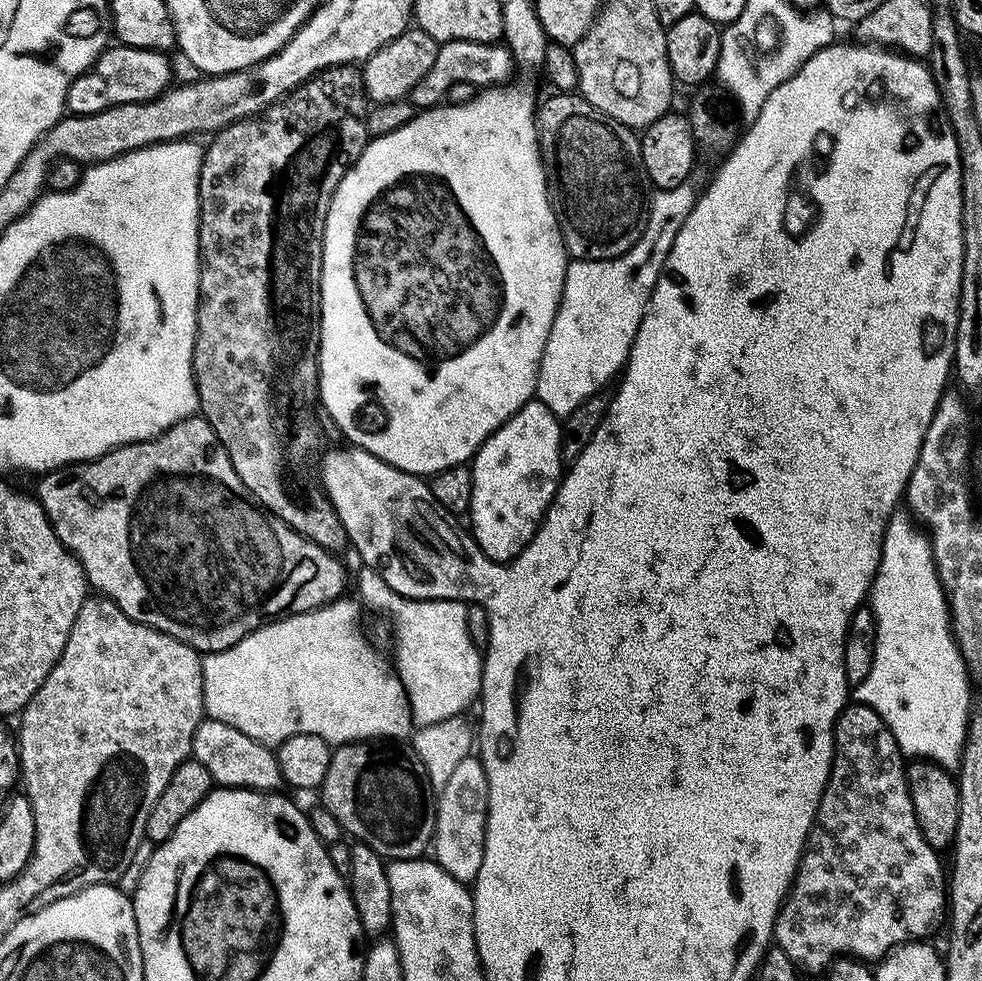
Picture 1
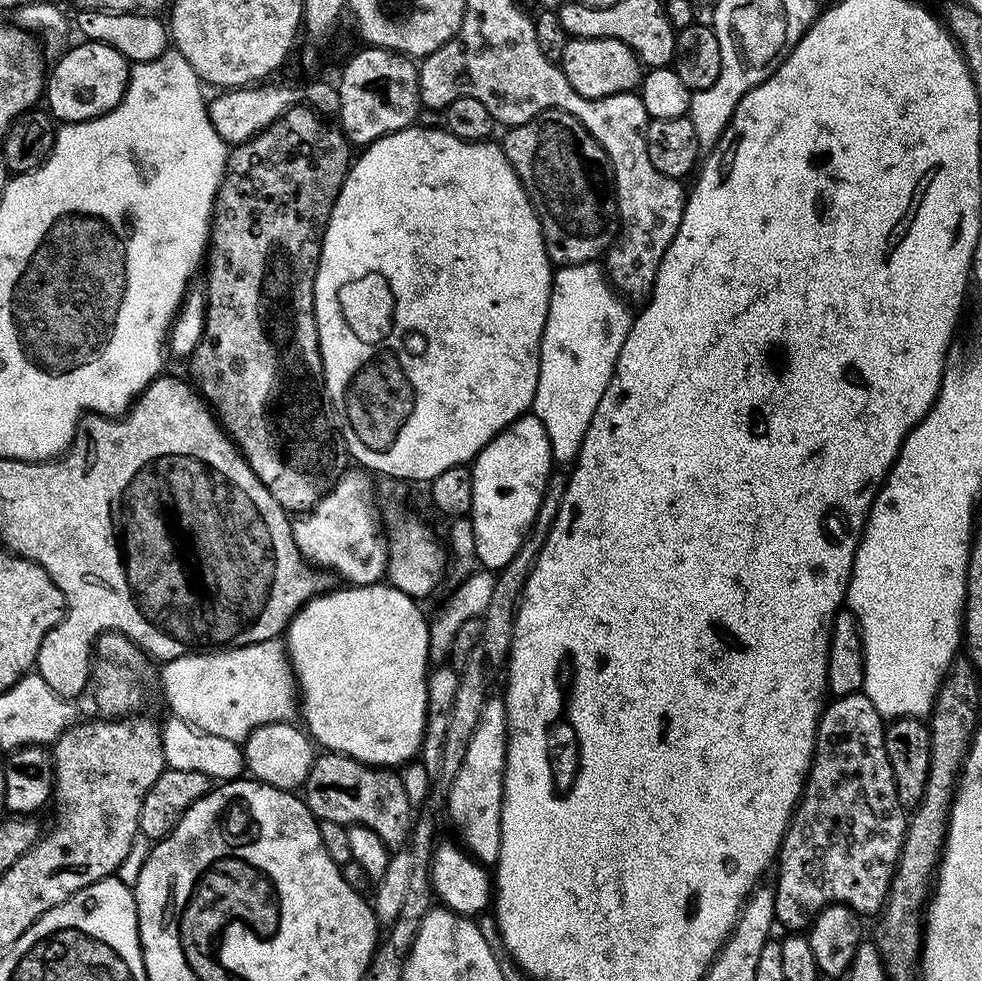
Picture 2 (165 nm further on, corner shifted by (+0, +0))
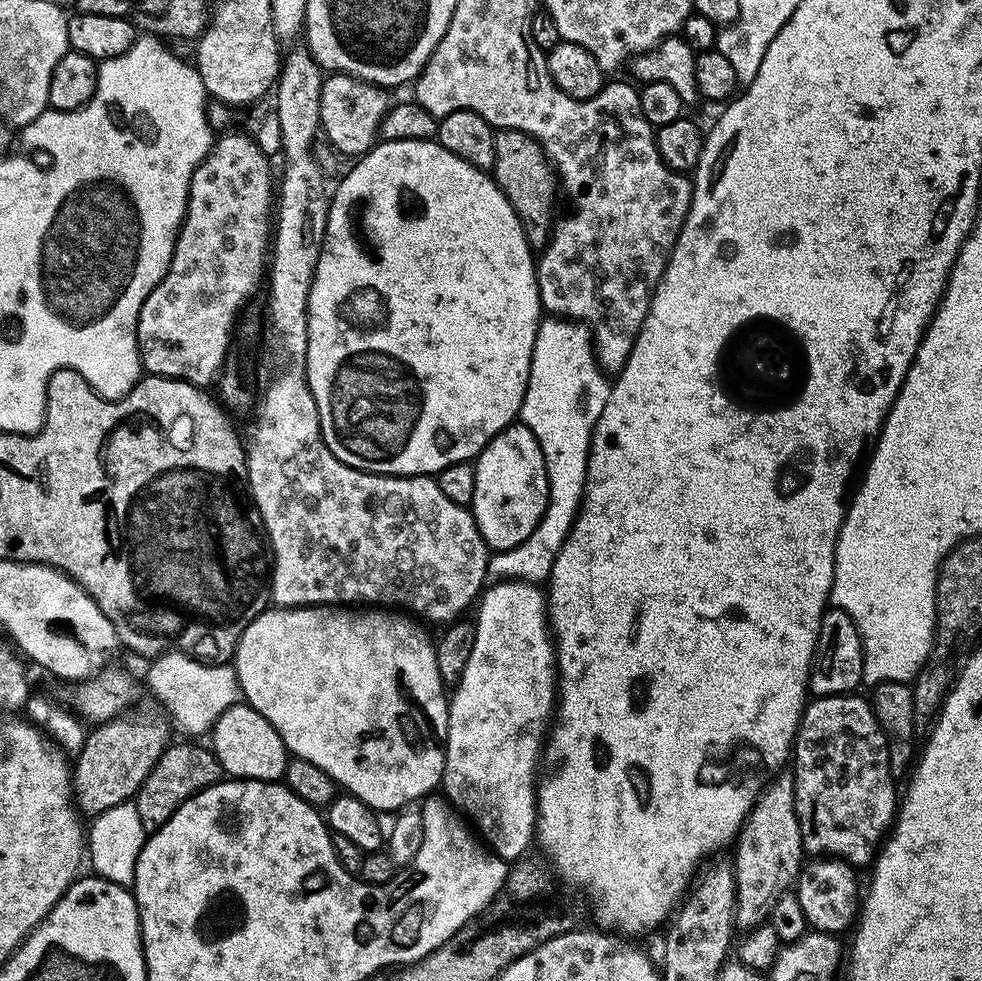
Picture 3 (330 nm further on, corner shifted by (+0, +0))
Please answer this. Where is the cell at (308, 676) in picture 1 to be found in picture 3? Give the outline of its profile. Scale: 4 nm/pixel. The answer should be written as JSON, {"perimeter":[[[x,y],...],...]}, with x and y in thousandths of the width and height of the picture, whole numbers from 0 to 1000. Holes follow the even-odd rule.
{"perimeter":[[[172,663],[152,677],[155,678],[151,681],[151,701],[163,713],[174,737],[191,749],[188,751],[204,752],[207,746],[215,747],[220,733],[245,713],[244,696],[235,676],[217,677],[190,669],[188,665]]]}

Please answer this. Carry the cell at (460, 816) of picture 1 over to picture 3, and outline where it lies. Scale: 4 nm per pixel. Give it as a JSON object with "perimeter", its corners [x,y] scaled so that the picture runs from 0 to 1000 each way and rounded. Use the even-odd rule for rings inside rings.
{"perimeter":[[[515,591],[502,594],[500,597],[492,600],[484,624],[485,630],[483,629],[483,637],[485,648],[482,650],[482,661],[479,663],[478,674],[475,675],[474,685],[469,689],[468,696],[464,698],[462,704],[459,706],[456,720],[456,749],[451,755],[452,793],[450,796],[450,807],[480,837],[484,847],[488,849],[492,859],[500,867],[504,869],[506,873],[510,873],[514,879],[524,879],[537,870],[534,867],[537,866],[538,859],[540,861],[543,859],[546,846],[546,804],[548,802],[546,782],[550,779],[550,766],[553,762],[555,766],[556,762],[556,751],[560,746],[560,735],[563,733],[564,723],[568,713],[566,662],[564,660],[564,649],[558,639],[558,617],[556,615],[556,608],[545,595],[540,595],[533,591]]]}

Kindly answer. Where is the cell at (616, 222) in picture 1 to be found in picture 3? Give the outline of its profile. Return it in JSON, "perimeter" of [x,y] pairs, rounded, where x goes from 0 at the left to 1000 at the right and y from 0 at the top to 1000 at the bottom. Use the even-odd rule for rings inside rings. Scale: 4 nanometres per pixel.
{"perimeter":[[[514,130],[505,135],[505,170],[503,172],[505,188],[515,198],[519,210],[530,223],[530,229],[538,248],[543,254],[553,254],[564,227],[562,211],[566,208],[566,192],[568,196],[568,180],[558,156],[542,139],[527,133]]]}

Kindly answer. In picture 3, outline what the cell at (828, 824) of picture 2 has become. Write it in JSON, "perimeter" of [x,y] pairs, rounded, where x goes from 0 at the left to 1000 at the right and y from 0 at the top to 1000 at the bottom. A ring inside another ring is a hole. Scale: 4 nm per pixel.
{"perimeter":[[[860,707],[858,709],[832,709],[822,715],[819,727],[815,733],[815,742],[811,745],[811,756],[809,759],[809,822],[813,830],[813,842],[817,846],[817,862],[824,874],[834,875],[837,873],[849,873],[852,877],[859,877],[869,883],[887,882],[891,878],[894,865],[898,857],[903,853],[909,843],[914,827],[914,803],[908,800],[910,788],[904,780],[904,756],[896,738],[892,735],[892,729],[887,717],[880,714],[876,707]]]}

